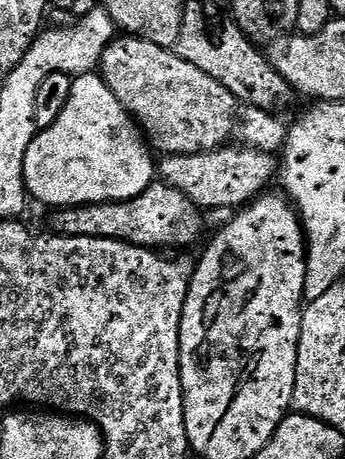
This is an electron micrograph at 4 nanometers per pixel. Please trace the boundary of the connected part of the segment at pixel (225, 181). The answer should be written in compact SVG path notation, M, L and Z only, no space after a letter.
M232 144L225 145L219 150L207 150L201 154L170 154L161 157L158 162L159 181L165 182L170 188L185 194L195 206L209 210L231 210L243 208L249 202L260 197L269 189L268 186L278 174L278 158L275 153L266 150L253 150L251 148L239 148L235 150Z

